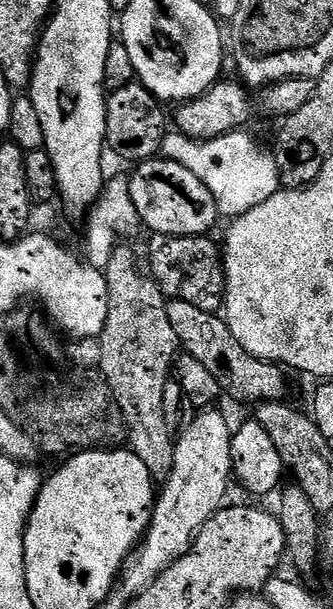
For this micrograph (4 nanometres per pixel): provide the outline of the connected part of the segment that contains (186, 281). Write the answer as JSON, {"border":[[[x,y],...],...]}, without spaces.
{"border":[[[161,233],[152,234],[148,238],[149,241],[149,269],[148,272],[151,274],[154,281],[156,281],[158,287],[160,287],[162,293],[165,294],[166,298],[182,301],[183,303],[191,303],[191,307],[199,307],[199,311],[207,311],[208,313],[220,314],[222,312],[225,303],[225,258],[223,256],[223,249],[220,244],[217,245],[212,240],[212,236],[206,235],[204,237],[165,237]]]}

